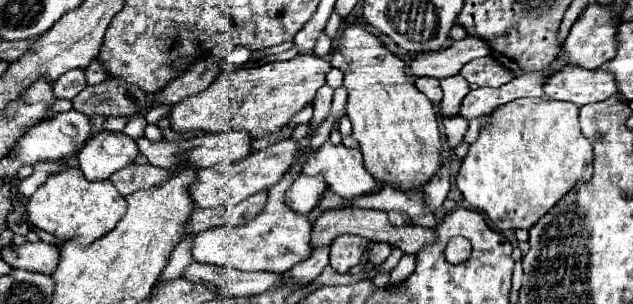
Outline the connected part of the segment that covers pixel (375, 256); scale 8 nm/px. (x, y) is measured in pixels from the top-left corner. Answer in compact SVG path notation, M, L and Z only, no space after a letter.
M375 242L375 244L371 244L371 248L369 248L369 262L371 264L375 264L375 266L379 266L381 262L385 262L385 258L391 254L391 246L387 246L387 244L383 244L383 242Z

